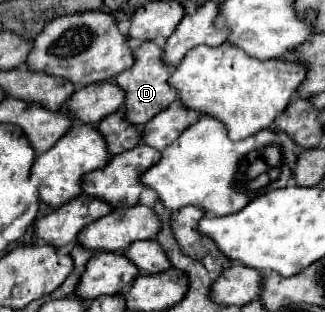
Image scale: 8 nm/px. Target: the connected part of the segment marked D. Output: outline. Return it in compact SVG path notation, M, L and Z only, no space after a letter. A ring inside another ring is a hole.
M152 40L136 46L134 58L136 58L134 66L130 70L118 74L114 82L120 88L124 88L124 92L126 92L126 102L124 102L126 118L132 124L146 124L148 120L152 120L158 112L162 112L168 104L172 104L176 100L176 92L172 92L172 88L168 88L168 72L172 72L172 68L168 64L164 64L160 44L156 44Z

